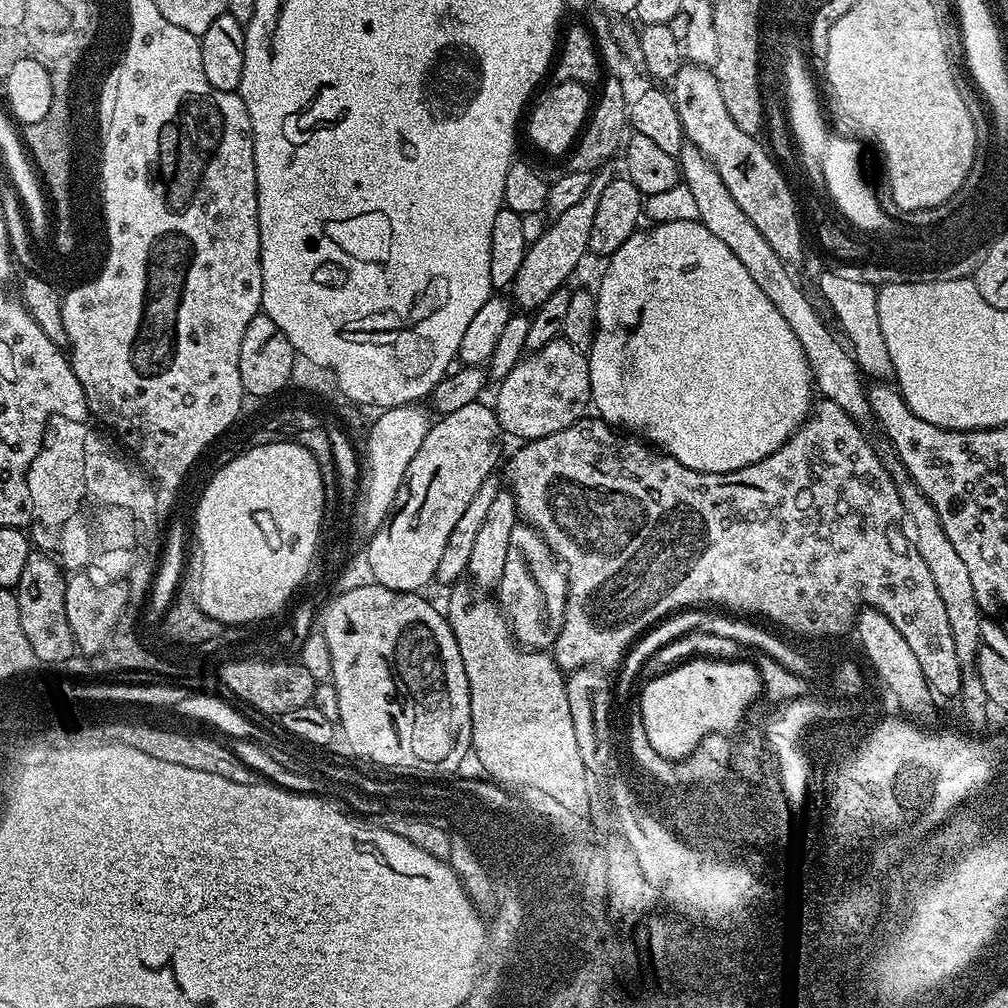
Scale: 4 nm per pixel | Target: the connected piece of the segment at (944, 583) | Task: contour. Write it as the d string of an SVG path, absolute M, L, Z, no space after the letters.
M888 450L883 453L884 468L892 475L896 489L902 502L902 534L906 534L908 547L921 556L922 562L930 570L930 578L934 578L934 590L938 590L942 602L946 606L946 619L950 622L950 634L954 634L954 651L958 653L960 675L962 683L958 702L964 711L964 720L974 727L980 728L988 720L990 705L986 698L986 690L982 690L982 678L976 673L976 655L982 647L980 643L980 622L982 613L980 604L974 598L974 586L970 582L970 574L962 562L962 558L955 552L950 538L946 538L946 530L942 530L942 522L938 518L938 510L922 494L922 490L909 478L904 463L895 452Z

